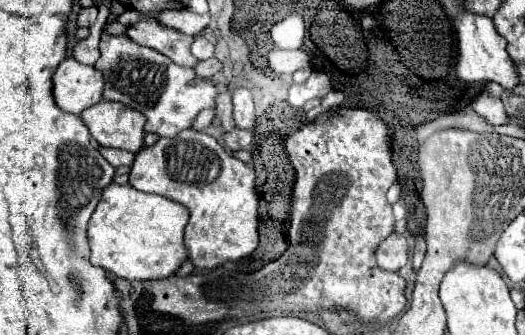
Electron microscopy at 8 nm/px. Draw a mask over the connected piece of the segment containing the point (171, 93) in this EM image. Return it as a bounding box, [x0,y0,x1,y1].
[94,33,220,137]

